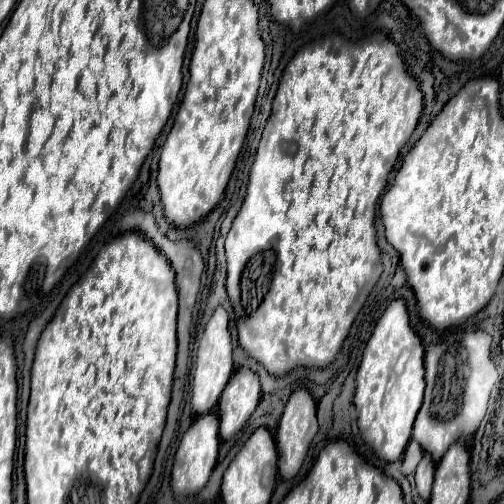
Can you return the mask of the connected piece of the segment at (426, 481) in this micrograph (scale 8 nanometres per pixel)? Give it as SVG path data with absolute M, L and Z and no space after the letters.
M424 454L422 462L418 464L414 480L416 480L416 490L418 490L420 498L424 502L428 502L430 490L432 490L432 482L434 482L434 462L432 462L432 458L428 454Z

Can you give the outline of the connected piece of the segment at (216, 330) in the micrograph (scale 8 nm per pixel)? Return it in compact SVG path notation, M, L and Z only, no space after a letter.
M218 306L214 314L210 316L196 348L194 378L192 378L192 408L196 414L212 412L210 408L216 406L232 372L234 372L234 364L232 364L232 342L230 342L230 332L228 332L228 312L222 306Z

